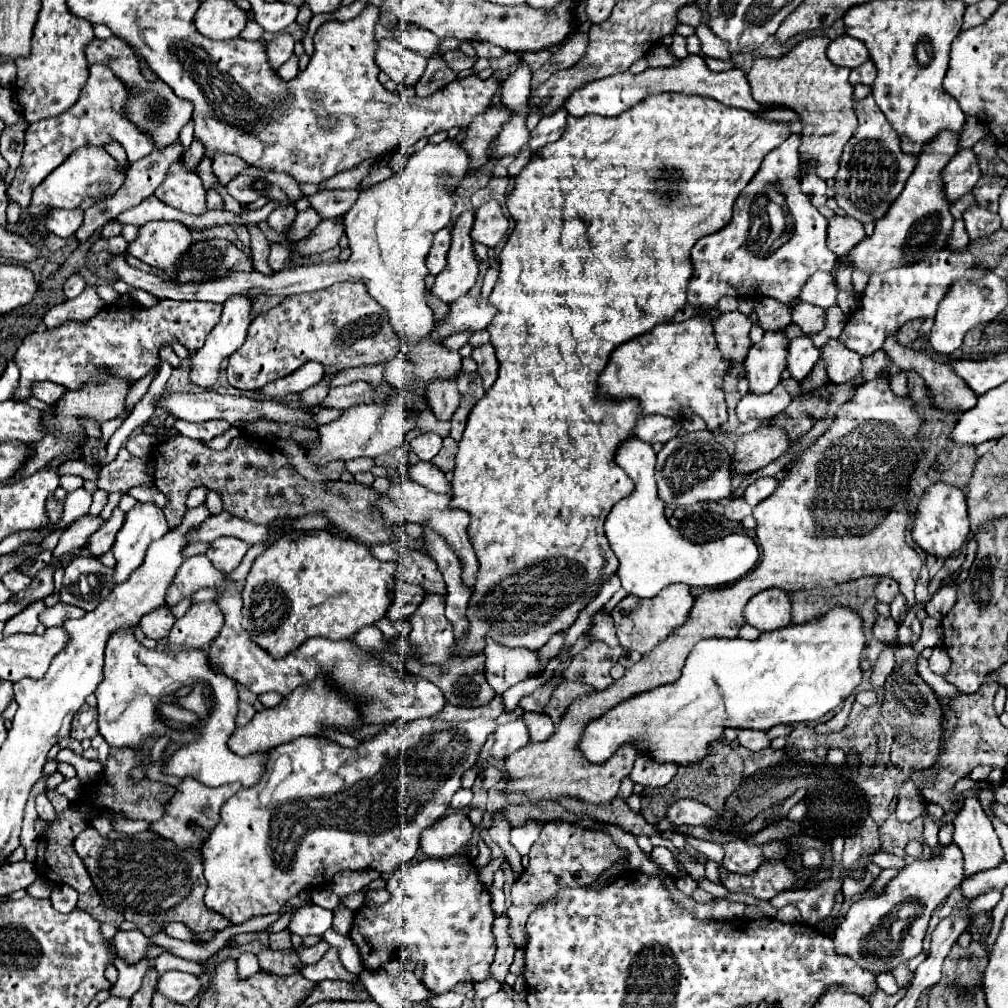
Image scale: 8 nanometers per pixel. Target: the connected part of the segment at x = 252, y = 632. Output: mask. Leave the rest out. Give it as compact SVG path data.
M327 530L303 532L295 540L283 536L269 546L259 558L255 558L243 588L243 628L251 640L275 658L287 656L291 650L301 646L307 638L323 636L329 640L353 638L363 626L375 624L387 614L391 604L391 592L397 580L397 564L377 560L369 546L353 540L335 536Z

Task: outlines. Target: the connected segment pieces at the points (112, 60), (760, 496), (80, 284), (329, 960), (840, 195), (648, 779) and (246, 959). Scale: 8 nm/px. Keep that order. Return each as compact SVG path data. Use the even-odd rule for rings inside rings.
M111 36L107 40L95 38L87 46L87 62L89 62L89 66L91 64L105 64L125 84L125 88L127 88L125 116L133 124L137 124L137 128L143 128L143 132L147 132L147 136L151 136L151 140L155 144L155 150L177 142L181 128L185 124L189 124L189 120L191 120L191 112L193 112L191 102L175 96L171 92L171 88L167 88L167 84L163 84L163 80L159 80L159 78L157 80L147 80L141 72L141 60L137 58L135 50L127 42L123 42L117 36Z
M761 476L757 478L747 490L745 490L745 500L751 506L757 506L761 500L765 500L767 496L771 496L771 492L775 492L775 488L779 486L779 480L773 476Z
M73 274L71 278L67 278L67 282L65 282L65 286L63 286L63 294L65 294L65 298L67 300L71 300L71 298L75 298L75 296L79 296L83 290L85 290L85 280L79 276L79 274Z
M329 948L323 956L323 960L319 960L313 966L305 966L303 976L313 980L313 982L323 982L323 980L347 980L351 982L351 978L355 978L341 962L337 956L337 948Z
M871 94L863 100L855 100L853 108L859 118L859 128L843 148L843 156L839 162L841 166L835 174L835 200L839 208L865 224L885 216L893 200L903 192L905 182L917 166L919 158L901 150L897 132L891 128L883 112L879 112L879 106L875 104Z
M643 752L637 754L635 766L631 770L631 780L643 786L665 786L677 772L677 764L655 764L651 756L643 756Z
M243 952L238 958L238 974L239 978L249 978L253 976L255 972L259 972L259 962L257 962L257 956L251 954L251 952Z

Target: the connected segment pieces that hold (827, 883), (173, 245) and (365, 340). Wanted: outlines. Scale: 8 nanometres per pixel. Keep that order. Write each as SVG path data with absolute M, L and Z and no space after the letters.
M827 878L809 888L783 890L771 900L771 906L779 910L787 904L793 904L803 914L803 922L809 926L815 926L819 920L831 914L835 896L841 892L841 884L843 884L843 878Z
M157 220L139 226L139 234L133 242L129 242L127 252L149 266L165 270L173 278L175 268L189 244L191 234L185 224Z
M339 282L317 292L287 296L267 314L259 314L251 322L243 346L229 356L227 380L235 388L255 390L295 372L305 360L319 360L325 370L333 366L337 366L339 370L347 370L353 366L387 362L399 356L399 344L403 342L395 338L395 328L391 328L391 320L387 320L385 308L373 300L365 286L359 282Z

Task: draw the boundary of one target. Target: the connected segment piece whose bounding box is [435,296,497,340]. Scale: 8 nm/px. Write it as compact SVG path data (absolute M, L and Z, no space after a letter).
M463 296L449 304L449 314L443 320L435 322L435 338L447 338L457 332L477 332L487 328L491 316L495 316L495 308L483 298Z

